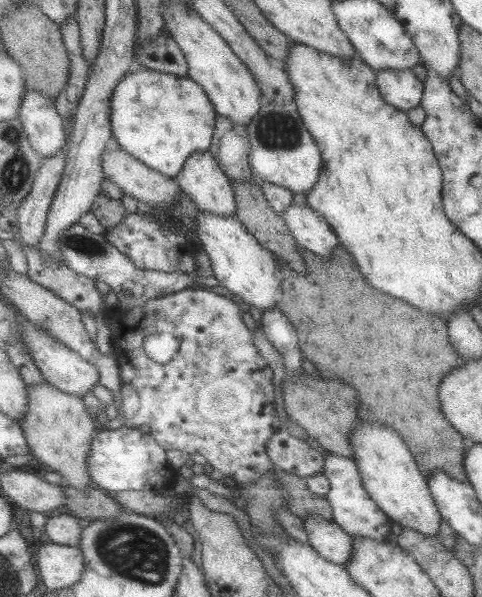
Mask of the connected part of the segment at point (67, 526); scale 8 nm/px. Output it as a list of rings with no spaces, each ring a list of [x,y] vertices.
[[[73,513],[50,515],[46,531],[50,540],[65,546],[81,547],[81,540],[84,538],[82,519]]]

